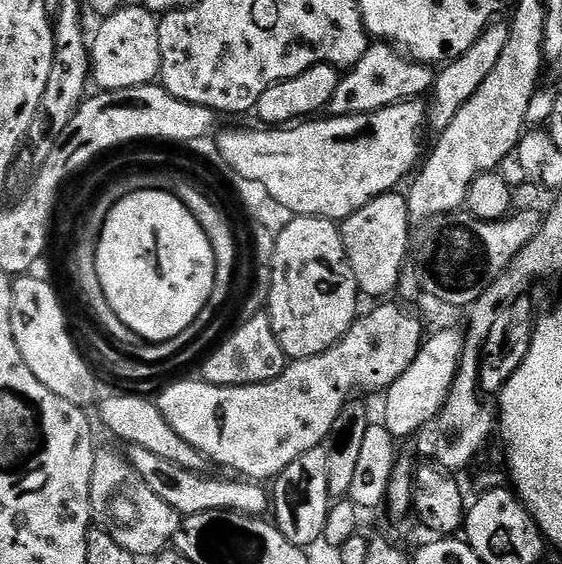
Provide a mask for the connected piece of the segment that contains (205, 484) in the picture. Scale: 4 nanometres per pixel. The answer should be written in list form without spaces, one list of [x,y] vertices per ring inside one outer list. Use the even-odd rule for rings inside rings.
[[[133,444],[127,445],[126,455],[130,466],[142,474],[150,490],[154,490],[154,494],[158,494],[158,498],[162,498],[162,502],[180,513],[181,517],[203,512],[243,512],[245,516],[263,517],[269,511],[269,493],[265,489],[263,492],[259,483],[244,478],[215,480],[212,476],[174,466],[174,462],[166,462],[166,458],[158,458],[158,454],[150,454],[150,450],[142,450],[142,446]]]

